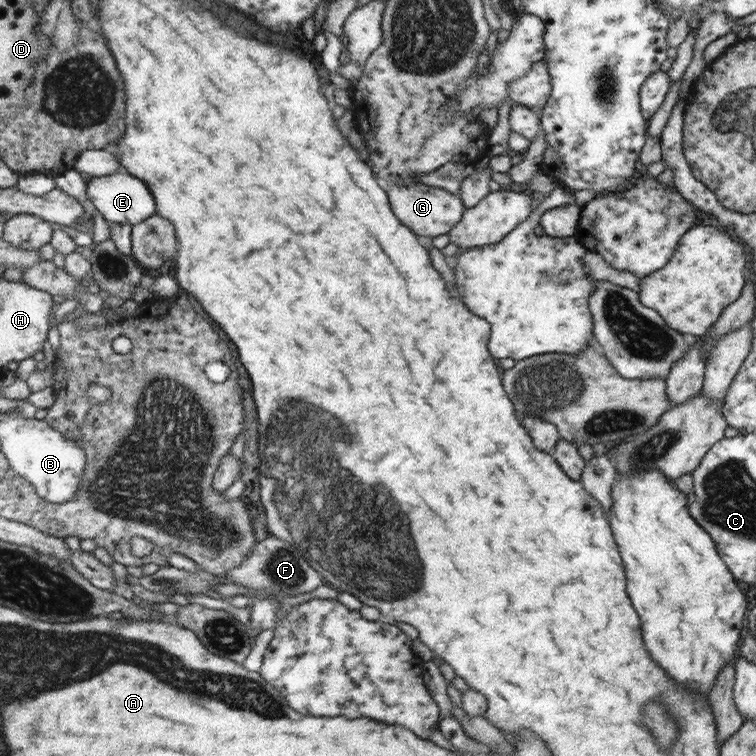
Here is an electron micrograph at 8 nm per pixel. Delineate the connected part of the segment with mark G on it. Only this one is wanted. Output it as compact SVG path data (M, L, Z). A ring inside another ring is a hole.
M396 182L387 186L386 191L391 206L395 206L395 214L399 214L399 223L407 222L407 226L411 226L411 231L419 234L419 237L429 240L444 235L453 229L453 224L457 225L462 219L462 199L451 196L451 193L441 188L430 187L421 182Z

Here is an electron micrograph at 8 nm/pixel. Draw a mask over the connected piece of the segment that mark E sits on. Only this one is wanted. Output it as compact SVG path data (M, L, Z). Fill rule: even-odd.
M122 169L111 176L93 176L88 181L88 197L107 222L137 225L157 214L157 202L149 185Z

